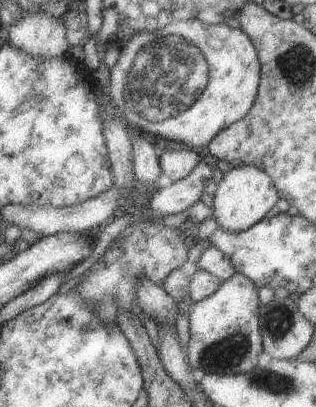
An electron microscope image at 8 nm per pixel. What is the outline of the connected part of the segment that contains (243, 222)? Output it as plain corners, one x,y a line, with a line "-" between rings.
242,165
223,175
214,197
214,216
217,225
231,233
245,231
259,223
279,200
274,181
258,167

